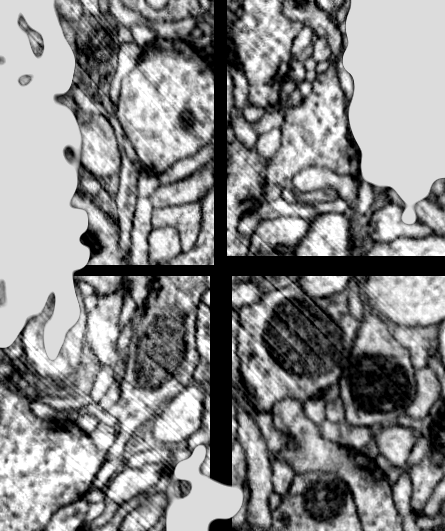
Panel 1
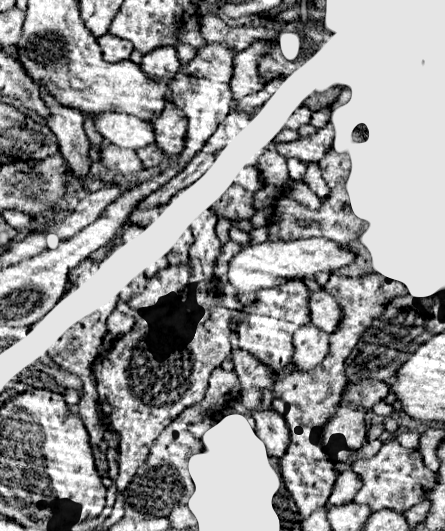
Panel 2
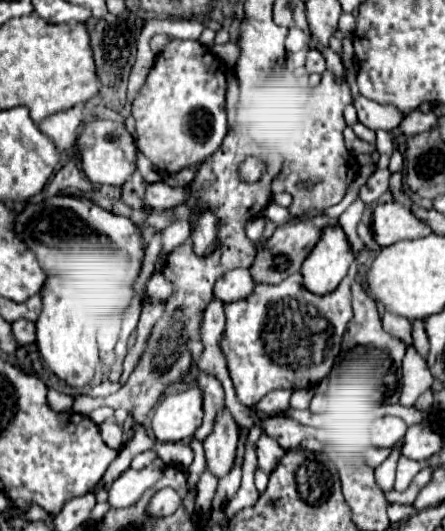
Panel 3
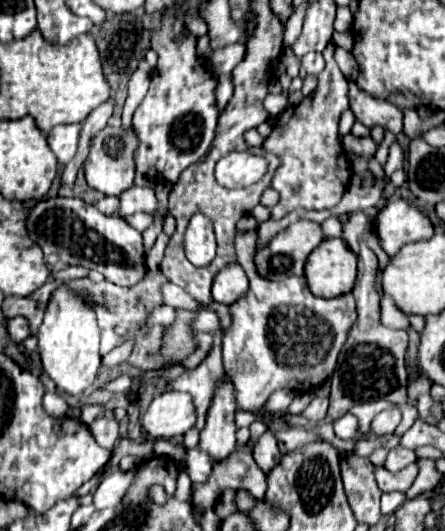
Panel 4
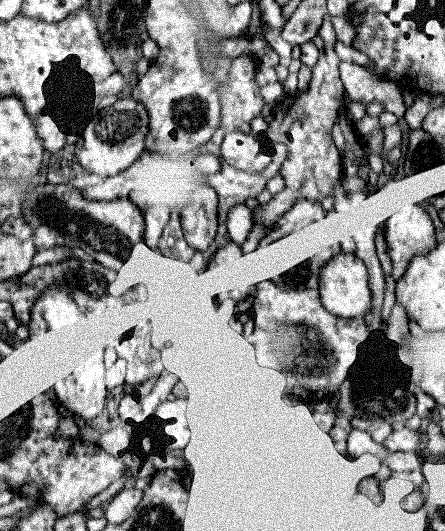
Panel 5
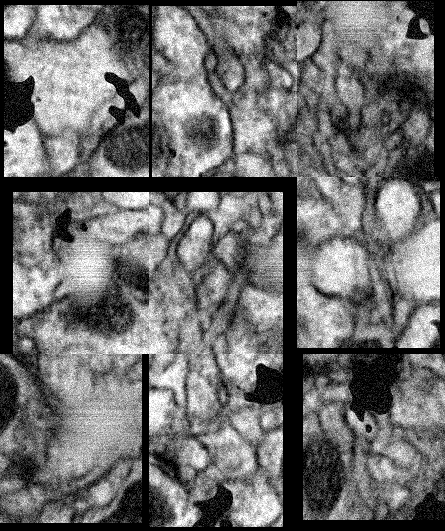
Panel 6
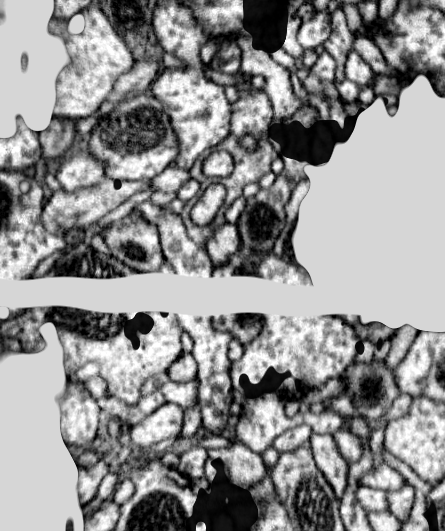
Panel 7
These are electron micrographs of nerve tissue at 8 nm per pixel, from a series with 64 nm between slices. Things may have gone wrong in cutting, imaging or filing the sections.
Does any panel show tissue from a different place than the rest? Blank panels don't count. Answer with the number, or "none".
2

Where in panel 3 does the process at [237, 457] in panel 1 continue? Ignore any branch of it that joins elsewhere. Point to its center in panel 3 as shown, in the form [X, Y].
[221, 446]

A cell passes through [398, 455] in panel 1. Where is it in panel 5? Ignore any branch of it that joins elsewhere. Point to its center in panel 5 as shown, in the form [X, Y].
[403, 440]

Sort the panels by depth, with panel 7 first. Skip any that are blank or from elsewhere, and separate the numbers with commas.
7, 6, 5, 4, 3, 1

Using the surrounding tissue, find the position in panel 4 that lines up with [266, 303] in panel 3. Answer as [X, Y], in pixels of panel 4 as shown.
[267, 305]

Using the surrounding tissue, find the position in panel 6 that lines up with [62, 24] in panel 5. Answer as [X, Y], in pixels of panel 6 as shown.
[73, 41]

